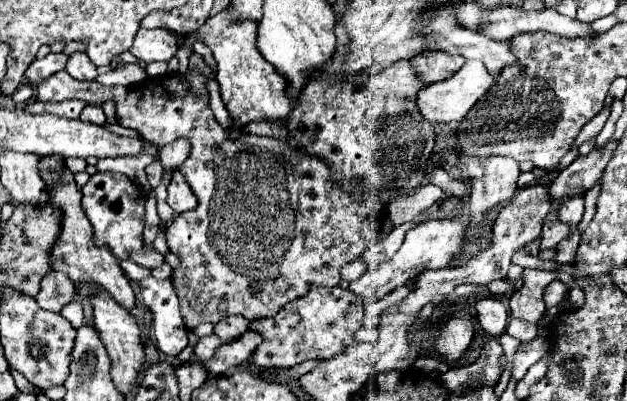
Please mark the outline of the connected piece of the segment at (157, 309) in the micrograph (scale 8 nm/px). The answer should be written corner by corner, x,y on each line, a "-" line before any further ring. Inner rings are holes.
152,275
139,282
141,299
145,307
153,313
153,331
157,349
165,353
167,357
177,357
187,347
187,329
181,323
181,311
179,311
179,299
175,295
175,289
171,280
159,280

